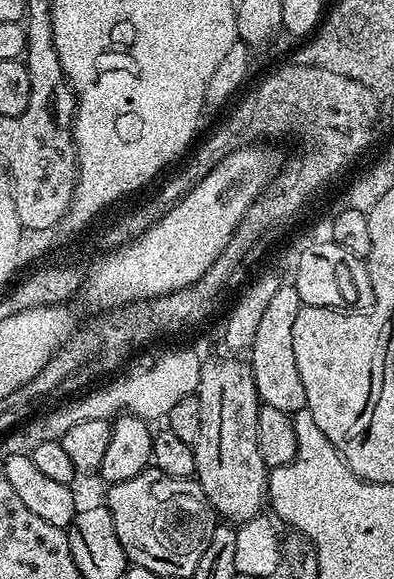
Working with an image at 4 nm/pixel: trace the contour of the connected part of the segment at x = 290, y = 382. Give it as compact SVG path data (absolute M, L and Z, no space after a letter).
M294 285L279 286L261 313L257 337L253 337L253 345L249 349L249 366L262 406L281 409L289 416L294 416L295 412L307 405L305 385L301 385L301 373L297 373L297 360L293 357L293 321L297 321L300 306L299 294Z

